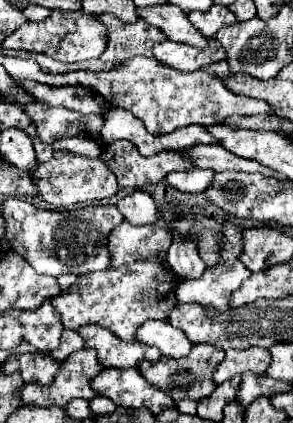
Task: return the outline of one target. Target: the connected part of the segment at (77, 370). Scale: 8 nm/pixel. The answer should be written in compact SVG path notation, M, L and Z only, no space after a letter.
M75 351L73 355L69 355L65 361L61 361L61 367L53 379L51 385L39 385L39 383L29 383L23 385L21 389L17 389L17 397L21 401L21 407L65 407L65 403L81 397L81 399L93 399L95 391L91 389L91 379L93 375L97 375L101 371L101 367L97 367L97 353L95 351Z

